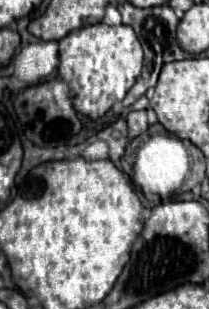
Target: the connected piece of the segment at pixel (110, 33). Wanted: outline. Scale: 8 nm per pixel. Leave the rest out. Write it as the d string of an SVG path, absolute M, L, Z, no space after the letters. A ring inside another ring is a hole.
M93 24L73 30L59 40L59 76L73 92L73 106L89 118L101 118L115 102L121 102L143 68L143 48L131 26Z

